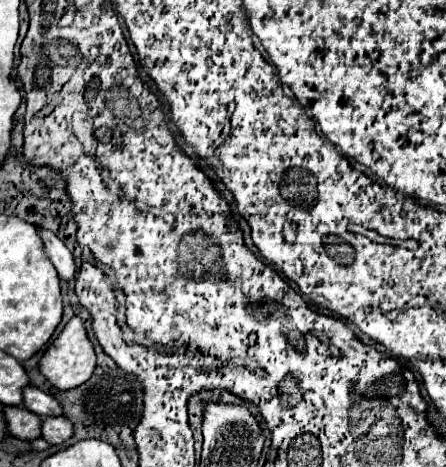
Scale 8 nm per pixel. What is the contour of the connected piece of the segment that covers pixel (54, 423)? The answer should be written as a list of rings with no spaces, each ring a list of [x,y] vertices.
[[[64,415],[42,419],[42,437],[44,437],[48,443],[60,445],[60,443],[64,443],[70,435],[72,435],[72,423],[68,423],[68,419],[66,419]]]

